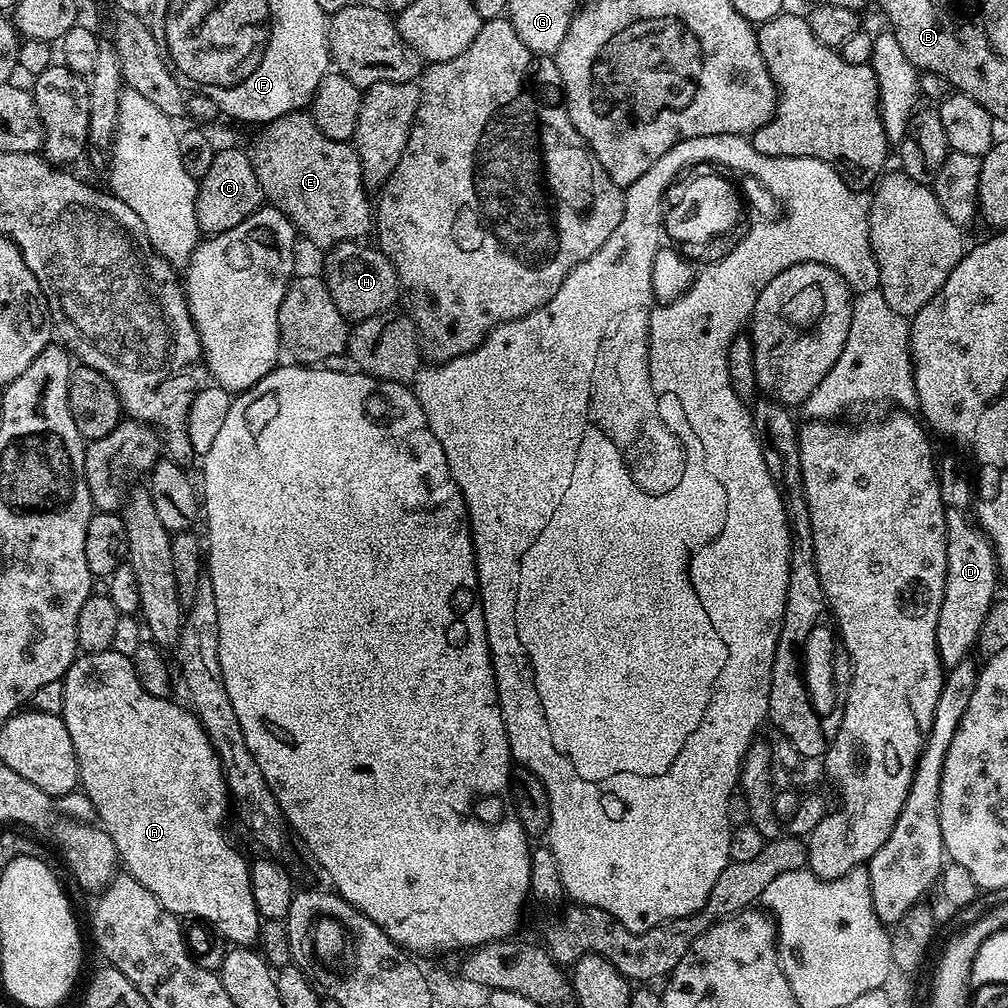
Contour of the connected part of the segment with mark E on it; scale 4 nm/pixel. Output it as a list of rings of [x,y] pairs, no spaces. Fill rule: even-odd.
[[[301,110],[298,112],[291,112],[286,114],[282,118],[274,118],[270,123],[263,125],[259,129],[260,132],[256,136],[256,141],[253,142],[252,148],[250,147],[250,155],[252,157],[252,165],[254,166],[254,174],[258,178],[258,186],[264,191],[265,201],[271,207],[278,209],[282,214],[286,214],[286,218],[293,226],[296,227],[297,233],[301,237],[304,236],[308,240],[313,240],[316,244],[325,244],[325,246],[331,246],[333,244],[341,244],[347,240],[360,240],[367,232],[371,233],[374,228],[374,204],[370,199],[368,201],[369,189],[366,187],[366,181],[364,178],[364,171],[360,165],[360,159],[356,153],[355,147],[351,143],[335,140],[334,138],[326,138],[326,134],[322,134],[322,130],[318,130],[318,126],[312,120],[311,115],[307,111]]]

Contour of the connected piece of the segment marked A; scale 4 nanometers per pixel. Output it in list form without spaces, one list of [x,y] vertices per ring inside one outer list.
[[[109,650],[107,652],[90,652],[77,655],[72,665],[68,668],[68,673],[64,675],[64,725],[66,730],[70,730],[70,738],[74,742],[74,754],[78,762],[80,771],[79,787],[89,796],[90,802],[96,808],[96,816],[103,829],[108,832],[117,848],[119,863],[126,866],[127,875],[132,876],[166,906],[166,910],[173,912],[175,916],[181,918],[191,918],[196,922],[203,922],[216,929],[225,941],[236,946],[252,946],[259,941],[260,929],[262,927],[262,917],[258,906],[254,906],[254,894],[250,894],[250,874],[248,873],[250,864],[244,856],[228,841],[228,836],[224,833],[224,819],[230,816],[230,797],[228,794],[228,784],[224,781],[224,768],[220,765],[220,756],[216,753],[216,748],[210,742],[206,730],[200,724],[200,719],[195,712],[184,708],[180,704],[175,704],[172,698],[155,696],[150,694],[138,682],[136,672],[132,669],[131,655]]]

